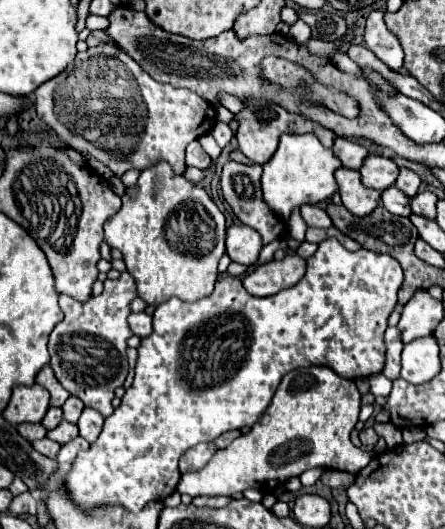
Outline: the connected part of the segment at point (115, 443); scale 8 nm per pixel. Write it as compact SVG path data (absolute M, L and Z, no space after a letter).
M326 239L318 245L318 251L308 259L308 269L306 275L302 277L302 281L298 281L294 287L284 289L282 293L276 293L272 297L252 297L244 287L242 281L238 277L226 275L220 277L216 281L216 287L210 295L206 295L204 299L198 299L194 303L186 303L180 299L168 299L166 303L158 305L154 311L154 331L142 339L140 347L138 347L138 363L136 363L136 377L130 389L126 389L126 395L122 397L122 403L118 409L114 409L114 413L110 417L104 419L104 429L98 435L98 439L90 445L88 451L80 451L76 461L64 471L66 475L66 487L70 497L84 509L84 511L92 511L94 507L102 507L102 505L122 505L132 513L138 513L146 503L150 503L152 499L166 499L178 485L180 479L180 471L178 471L178 459L180 455L198 445L198 443L210 443L214 441L218 435L226 433L226 431L242 431L250 425L254 425L258 421L258 417L262 415L262 411L266 411L266 407L272 401L272 395L280 383L280 379L298 367L310 367L310 365L326 365L332 371L336 371L340 377L356 381L356 379L366 379L372 377L376 373L382 373L382 367L386 363L386 345L384 345L384 331L388 327L388 317L394 311L396 305L396 293L402 285L402 267L398 261L394 261L390 255L382 255L382 253L374 253L368 249L360 249L360 251L348 251L346 247L342 247L338 243L338 239Z

